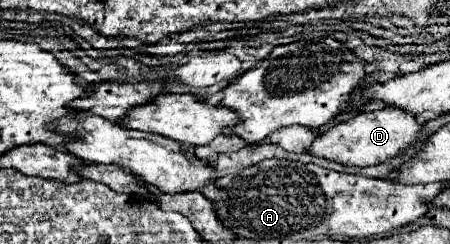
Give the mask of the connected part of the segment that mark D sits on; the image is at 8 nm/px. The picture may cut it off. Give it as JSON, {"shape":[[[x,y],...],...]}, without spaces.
{"shape":[[[384,107],[380,111],[360,113],[348,121],[334,125],[330,131],[316,137],[308,153],[334,159],[338,163],[348,163],[348,165],[362,165],[362,167],[376,165],[376,163],[392,159],[394,155],[404,153],[410,145],[414,145],[420,139],[422,129],[424,125],[418,123],[416,115],[398,107]]]}

